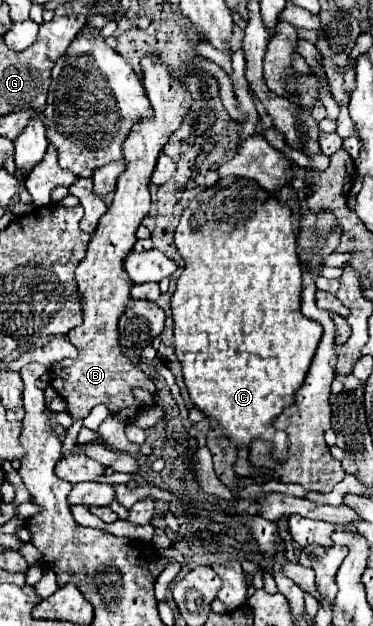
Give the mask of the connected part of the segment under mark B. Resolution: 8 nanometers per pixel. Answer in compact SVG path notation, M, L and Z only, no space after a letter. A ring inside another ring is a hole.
M155 52L143 56L141 74L143 74L145 94L153 108L153 116L135 122L133 130L125 138L123 160L127 168L117 178L117 190L113 202L107 214L99 220L99 226L89 242L87 256L81 260L75 272L81 294L83 324L73 328L67 334L67 338L79 348L79 356L73 360L61 360L53 364L53 368L49 368L49 378L51 378L49 384L67 402L67 412L73 418L85 418L97 404L105 404L111 416L117 416L121 422L129 424L143 408L143 404L135 400L133 390L141 388L151 392L153 404L157 394L157 388L149 380L149 376L125 356L119 344L117 320L131 300L129 296L131 284L123 268L123 258L133 250L133 244L137 242L135 230L149 212L149 178L155 170L155 162L163 146L167 144L169 136L181 126L185 114L191 108L193 98L185 88L185 84L171 74L171 68L165 66Z

